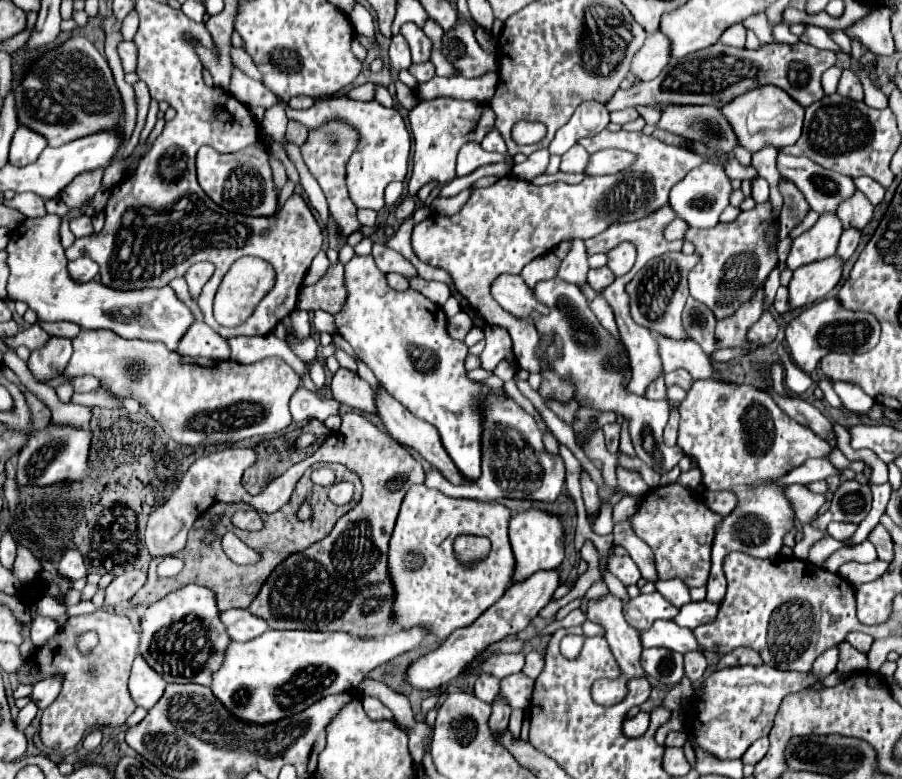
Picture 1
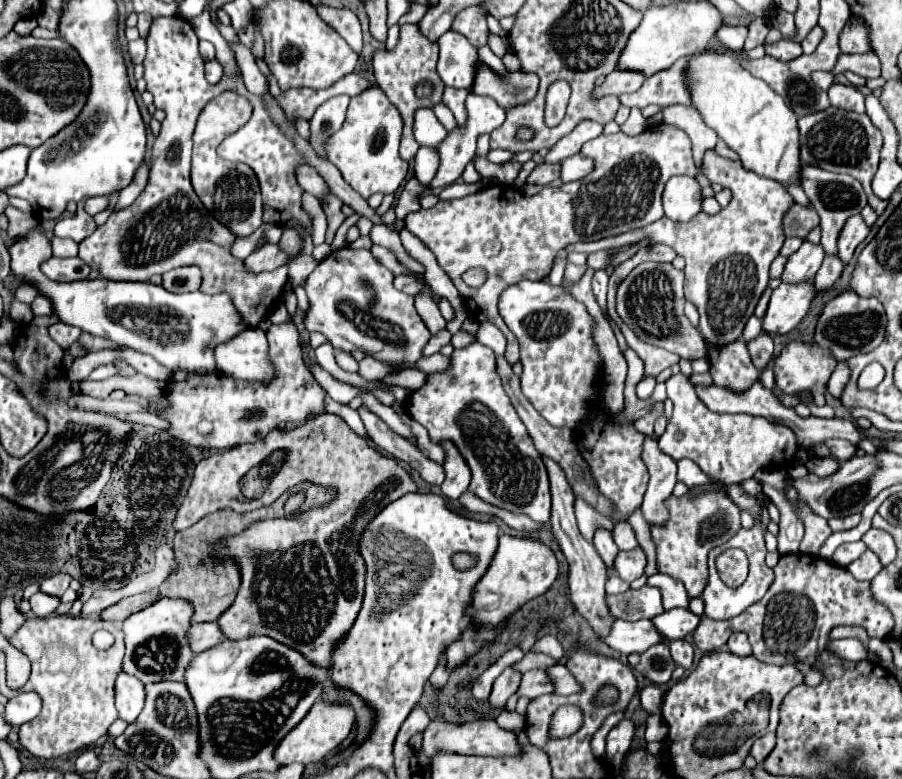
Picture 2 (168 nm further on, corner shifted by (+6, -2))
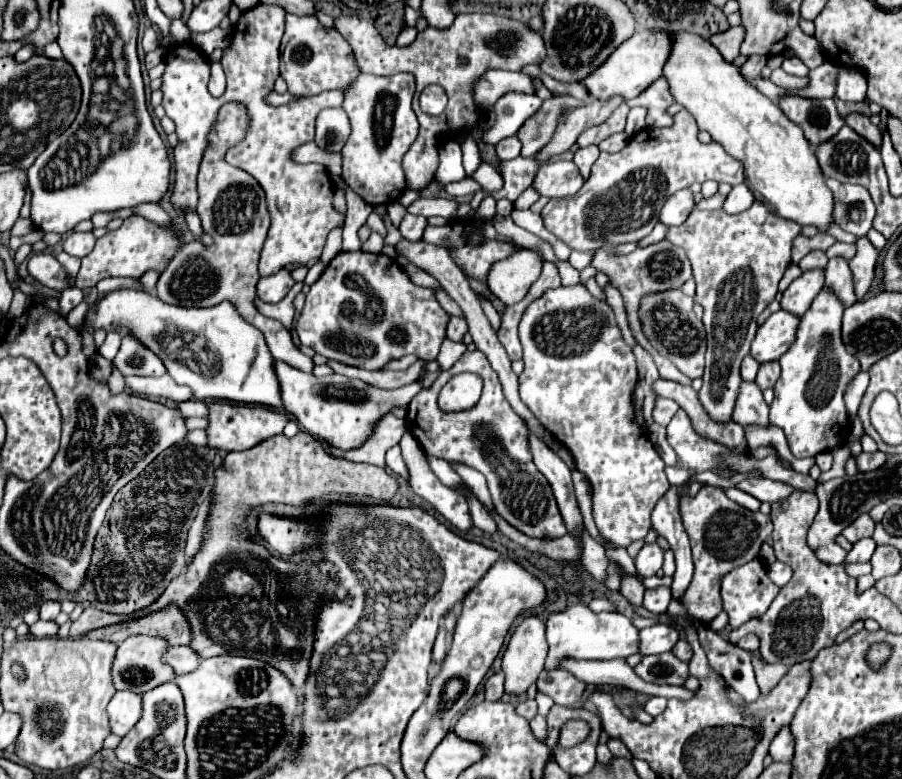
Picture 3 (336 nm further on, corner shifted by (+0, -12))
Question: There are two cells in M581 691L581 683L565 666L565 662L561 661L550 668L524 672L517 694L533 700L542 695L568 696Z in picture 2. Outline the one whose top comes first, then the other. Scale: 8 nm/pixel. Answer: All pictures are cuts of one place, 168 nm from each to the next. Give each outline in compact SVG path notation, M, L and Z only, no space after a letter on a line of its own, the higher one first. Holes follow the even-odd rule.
M565 662L554 664L546 668L551 681L554 681L554 694L568 696L582 691L581 683L575 679L573 673L565 666Z
M534 669L523 673L517 694L533 700L538 696L554 694L554 690L554 681L551 681L546 669Z

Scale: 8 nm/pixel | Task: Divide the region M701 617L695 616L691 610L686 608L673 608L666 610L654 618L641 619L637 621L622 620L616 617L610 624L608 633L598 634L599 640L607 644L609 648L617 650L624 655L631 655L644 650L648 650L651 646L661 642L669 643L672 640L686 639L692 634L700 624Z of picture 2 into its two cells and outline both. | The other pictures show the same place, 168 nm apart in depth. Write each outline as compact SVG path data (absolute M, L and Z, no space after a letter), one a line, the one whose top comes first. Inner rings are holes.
M680 607L666 610L650 620L663 637L663 641L669 643L672 640L686 639L697 629L701 617L695 616L689 609Z
M616 617L610 624L608 633L598 634L598 637L609 648L624 655L644 652L659 642L665 642L650 619L629 621Z

